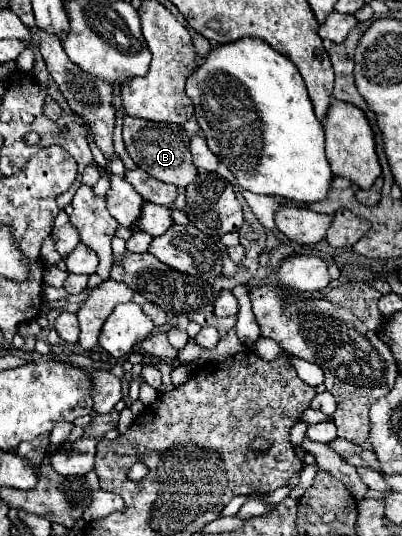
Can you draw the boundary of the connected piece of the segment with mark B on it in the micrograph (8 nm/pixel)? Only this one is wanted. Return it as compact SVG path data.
M125 115L123 117L123 139L127 145L129 157L145 169L151 177L171 183L175 187L187 187L189 183L195 181L197 169L191 163L191 153L189 153L189 135L181 125L173 123L155 123L155 121L145 121L145 119L135 119Z

